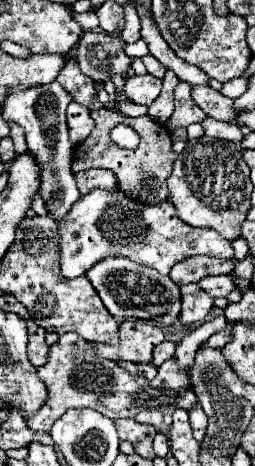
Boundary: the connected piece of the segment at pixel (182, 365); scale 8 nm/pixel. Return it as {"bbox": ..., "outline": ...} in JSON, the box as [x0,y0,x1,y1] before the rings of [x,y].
{"bbox":[28,317,226,431],"outline":[[[214,317],[212,321],[200,325],[192,333],[188,333],[182,343],[176,347],[176,353],[170,361],[158,367],[158,375],[148,381],[144,377],[132,375],[124,369],[120,369],[114,361],[102,359],[96,355],[94,347],[84,341],[76,333],[62,335],[56,345],[50,347],[48,363],[38,369],[40,379],[48,387],[48,399],[44,407],[34,415],[28,417],[28,427],[34,431],[50,431],[56,419],[60,419],[68,409],[82,409],[90,407],[102,413],[104,417],[116,419],[134,419],[136,423],[154,425],[160,431],[166,431],[172,425],[172,413],[174,409],[190,409],[192,403],[196,403],[196,395],[192,391],[190,379],[186,375],[186,369],[194,363],[194,355],[198,347],[210,339],[216,331],[226,327],[226,317]]]}

